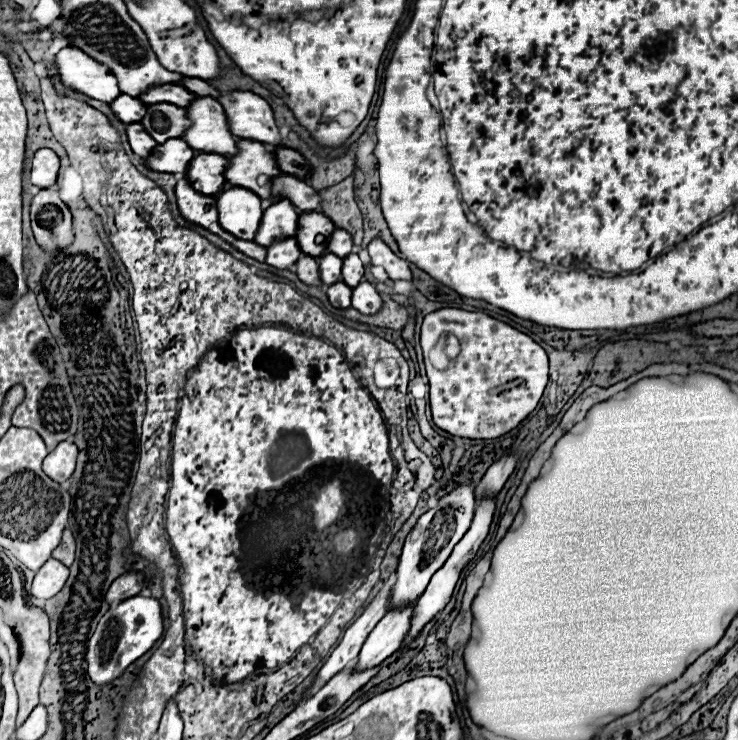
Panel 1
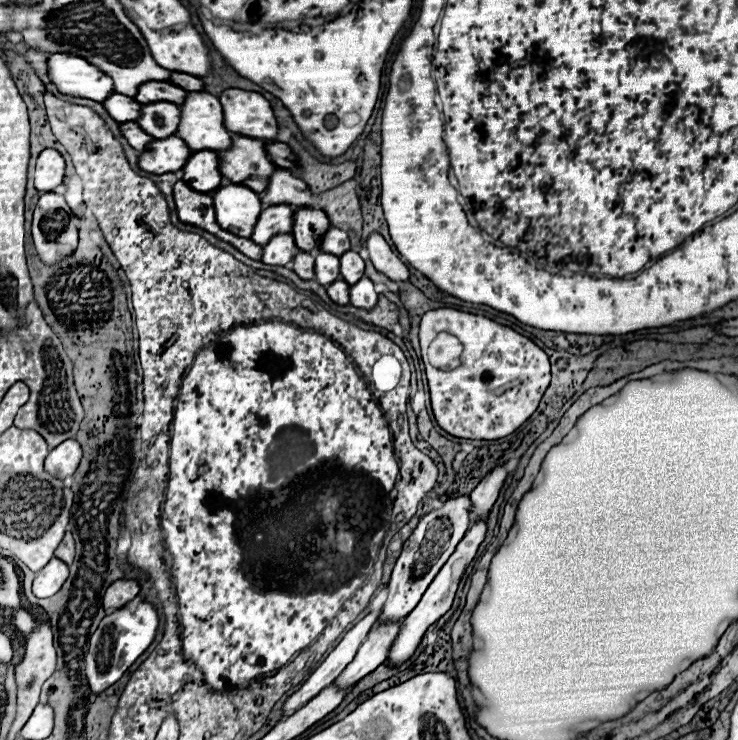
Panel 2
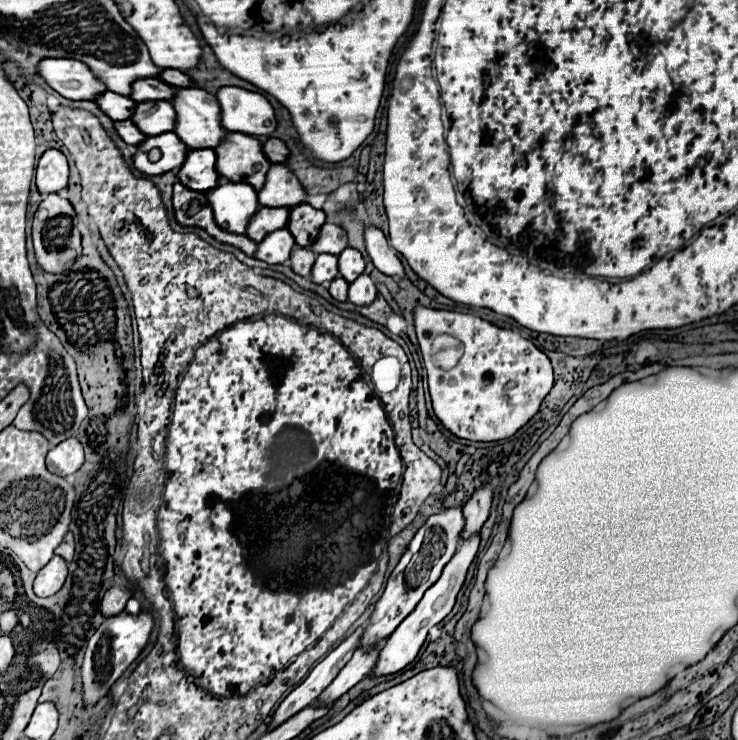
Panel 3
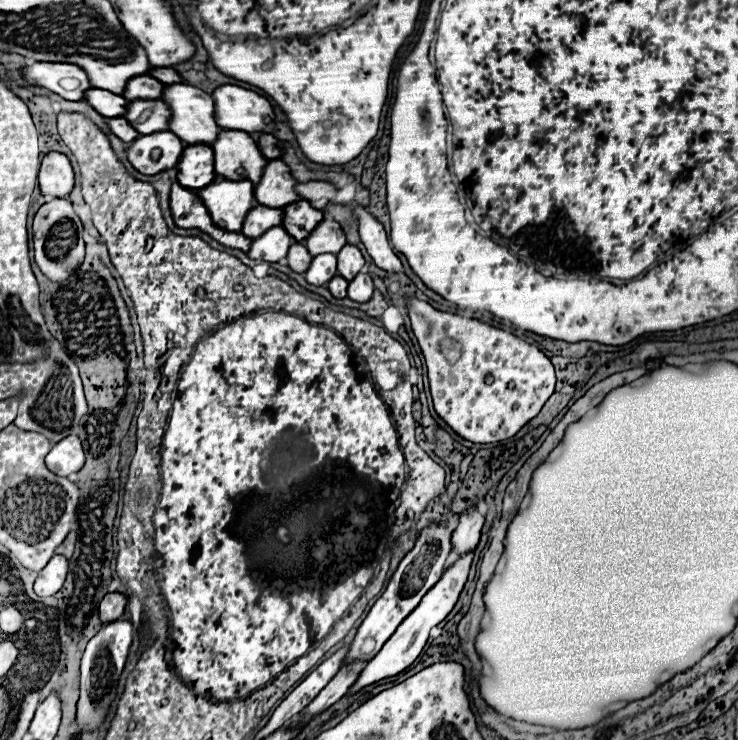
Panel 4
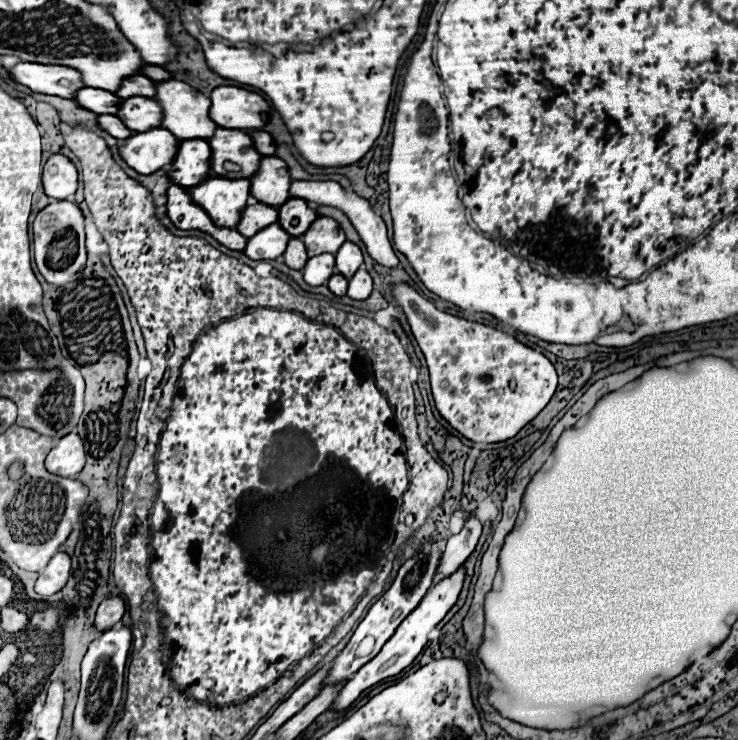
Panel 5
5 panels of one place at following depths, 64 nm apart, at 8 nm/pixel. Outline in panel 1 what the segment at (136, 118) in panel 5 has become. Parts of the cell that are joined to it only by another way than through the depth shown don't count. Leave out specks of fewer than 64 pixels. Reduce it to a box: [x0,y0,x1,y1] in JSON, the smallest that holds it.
[140,104,188,144]

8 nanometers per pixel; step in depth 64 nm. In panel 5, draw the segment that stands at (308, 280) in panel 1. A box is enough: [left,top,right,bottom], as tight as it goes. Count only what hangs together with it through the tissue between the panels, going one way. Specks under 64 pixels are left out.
[282,236,308,270]

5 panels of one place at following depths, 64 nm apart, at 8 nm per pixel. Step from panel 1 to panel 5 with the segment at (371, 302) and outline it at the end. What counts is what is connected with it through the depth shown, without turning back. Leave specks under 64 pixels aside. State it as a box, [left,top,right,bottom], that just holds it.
[348,268,372,300]

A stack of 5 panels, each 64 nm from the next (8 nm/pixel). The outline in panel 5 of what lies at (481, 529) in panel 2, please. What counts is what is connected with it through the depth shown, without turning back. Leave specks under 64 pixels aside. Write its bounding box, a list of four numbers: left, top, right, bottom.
[330,568,464,710]

